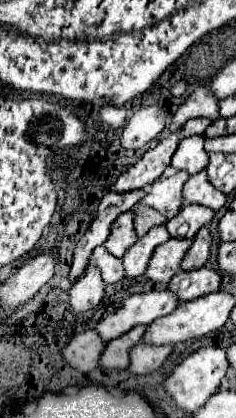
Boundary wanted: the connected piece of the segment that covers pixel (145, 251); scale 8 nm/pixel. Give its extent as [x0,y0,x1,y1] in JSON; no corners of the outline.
[122,225,170,277]

